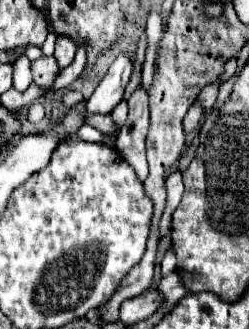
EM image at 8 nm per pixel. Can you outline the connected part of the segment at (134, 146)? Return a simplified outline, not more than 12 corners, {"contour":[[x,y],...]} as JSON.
{"contour":[[148,93],[128,99],[118,153],[144,181],[148,175]]}

